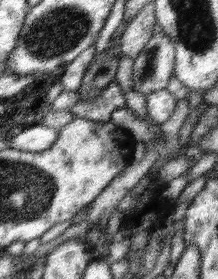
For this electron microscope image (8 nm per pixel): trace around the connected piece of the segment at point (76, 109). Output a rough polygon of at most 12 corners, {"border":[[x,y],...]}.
{"border":[[117,79],[69,111],[93,122],[109,122],[127,101]]}

